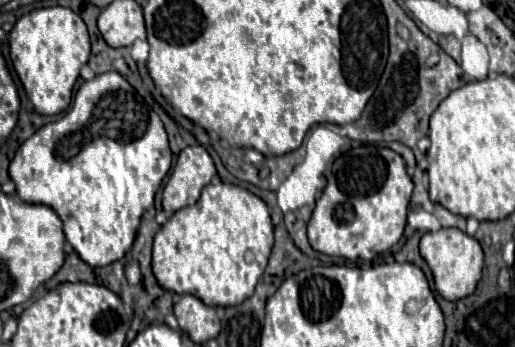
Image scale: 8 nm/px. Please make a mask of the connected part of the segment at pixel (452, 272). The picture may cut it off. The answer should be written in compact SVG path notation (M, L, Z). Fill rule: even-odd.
M441 228L437 232L427 232L421 238L421 256L433 272L435 290L445 300L459 300L473 294L483 270L483 250L475 238L467 236L459 228Z

